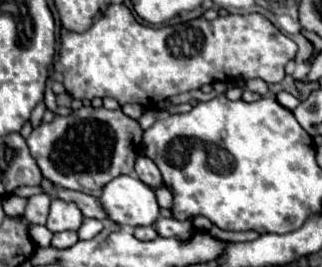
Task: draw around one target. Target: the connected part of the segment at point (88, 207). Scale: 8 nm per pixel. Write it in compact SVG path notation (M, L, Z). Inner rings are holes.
M43 179L43 183L41 183L41 187L43 187L43 191L45 191L47 195L73 201L73 203L83 211L85 217L93 217L93 219L101 219L101 221L105 221L105 219L111 221L111 219L107 217L107 211L105 211L103 205L101 205L101 201L99 201L97 197L93 197L93 195L79 193L79 191L59 191L59 189L51 187L51 183L47 183L45 179Z

